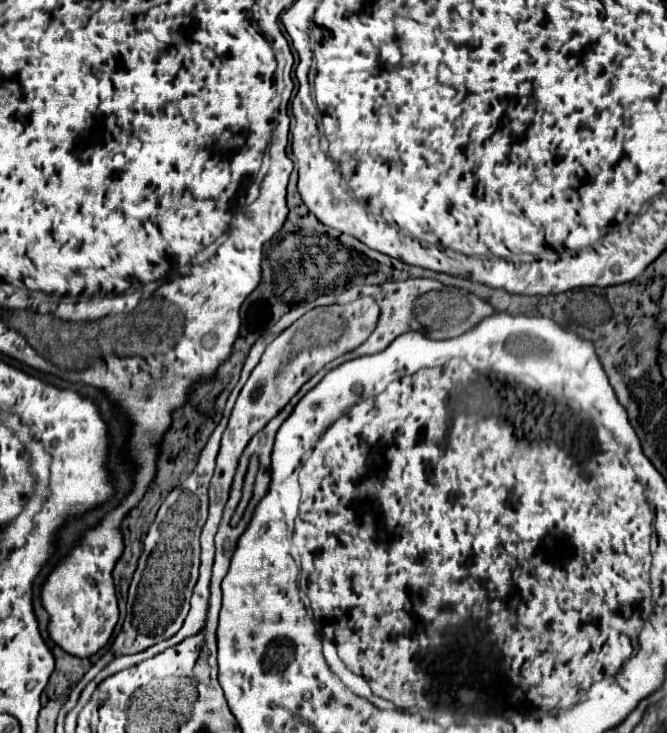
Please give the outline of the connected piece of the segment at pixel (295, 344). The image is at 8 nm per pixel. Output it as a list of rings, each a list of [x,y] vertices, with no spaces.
[[[358,298],[350,304],[338,306],[320,306],[312,308],[304,316],[300,316],[292,326],[288,326],[280,336],[276,336],[270,346],[264,350],[260,364],[252,370],[248,382],[244,384],[242,392],[236,398],[234,410],[230,414],[228,426],[222,436],[222,446],[220,454],[216,460],[216,472],[210,482],[210,512],[208,520],[202,528],[200,544],[202,544],[202,554],[200,554],[200,576],[194,586],[192,594],[192,608],[190,608],[190,618],[198,618],[198,632],[204,628],[204,618],[206,618],[206,608],[208,608],[208,596],[210,596],[210,570],[214,562],[214,534],[218,530],[218,522],[222,518],[224,504],[228,500],[230,484],[238,466],[238,458],[244,450],[244,446],[250,442],[250,438],[262,430],[286,404],[288,400],[300,390],[304,382],[308,382],[316,372],[320,372],[328,362],[334,358],[358,348],[374,330],[374,322],[378,318],[378,306],[374,298]]]

